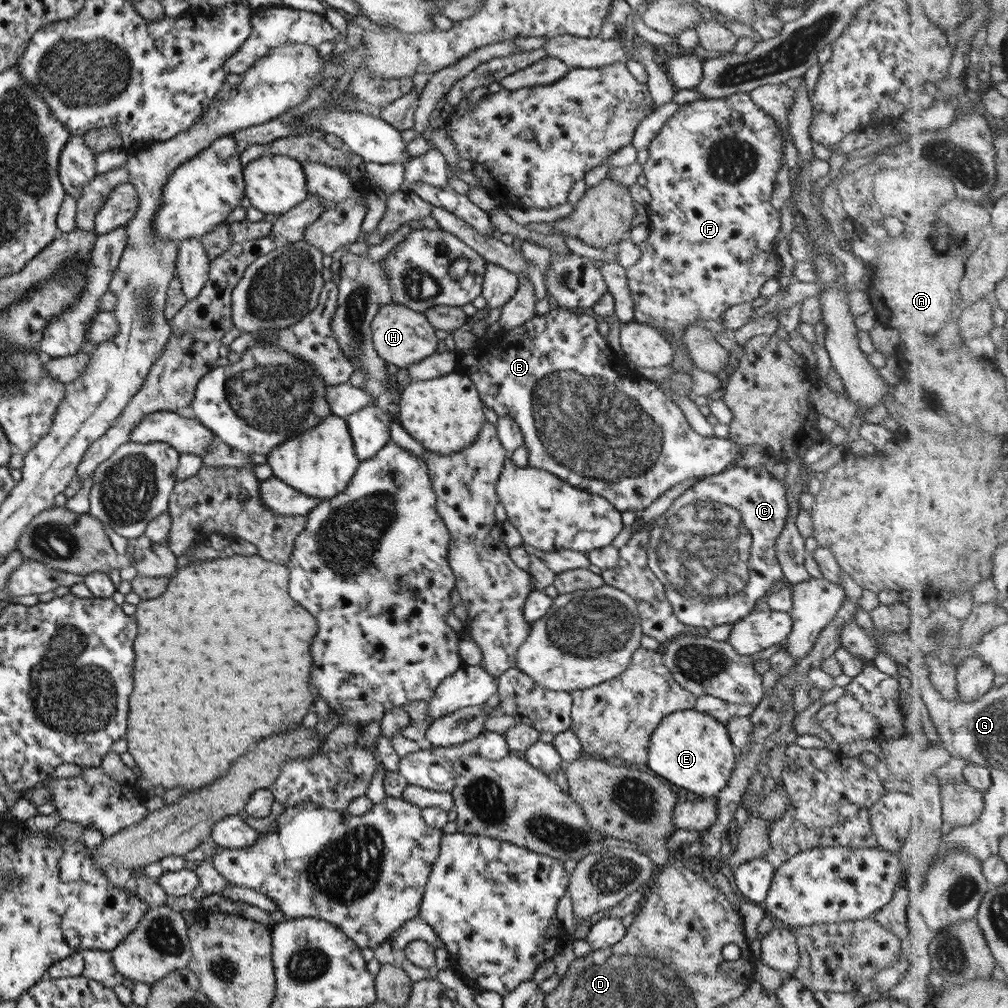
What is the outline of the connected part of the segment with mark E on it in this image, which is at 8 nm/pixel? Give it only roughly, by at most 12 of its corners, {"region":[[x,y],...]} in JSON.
{"region":[[669,712],[649,737],[649,773],[716,796],[735,765],[725,725]]}

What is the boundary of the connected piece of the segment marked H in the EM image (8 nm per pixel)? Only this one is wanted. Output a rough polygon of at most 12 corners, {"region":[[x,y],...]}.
{"region":[[381,305],[371,319],[373,348],[408,367],[435,354],[423,313]]}

